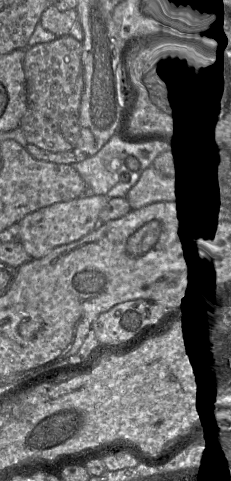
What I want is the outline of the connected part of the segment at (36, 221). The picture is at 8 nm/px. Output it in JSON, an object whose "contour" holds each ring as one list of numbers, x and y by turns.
{"contour":[[107,195,79,197,55,203,30,213,19,222,19,242,31,259,42,258,54,248,75,242,92,232,98,226,99,214,109,200]]}

